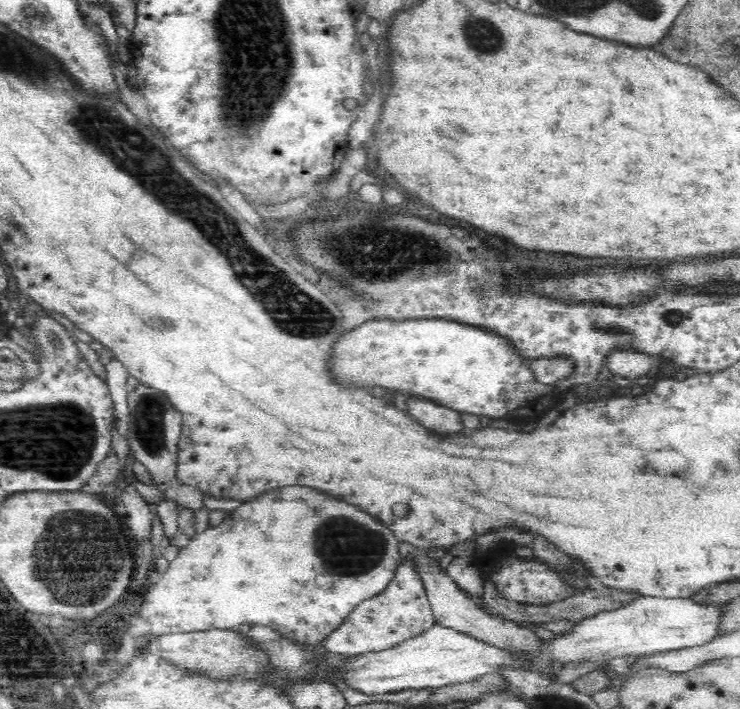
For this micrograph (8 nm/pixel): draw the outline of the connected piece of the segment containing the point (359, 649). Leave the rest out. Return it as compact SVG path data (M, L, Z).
M418 548L409 550L408 556L398 562L394 576L391 577L386 588L354 607L341 627L320 646L328 648L330 652L340 652L350 656L381 651L392 648L403 640L421 635L434 625L434 615L426 592L424 576L420 573L420 556L421 550Z

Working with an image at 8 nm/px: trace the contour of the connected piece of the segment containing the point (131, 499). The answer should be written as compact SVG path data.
M127 485L122 489L123 492L119 501L128 510L125 515L127 530L131 531L131 536L135 543L148 540L146 538L150 537L151 532L150 508L133 485Z

